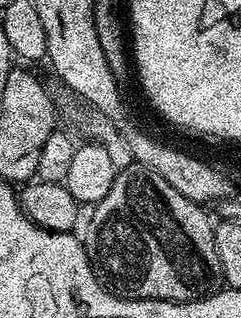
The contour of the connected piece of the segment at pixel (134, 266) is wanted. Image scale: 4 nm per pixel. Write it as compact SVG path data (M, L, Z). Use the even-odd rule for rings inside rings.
M140 166L120 169L115 182L111 182L111 190L107 190L107 198L92 205L90 212L93 213L89 216L89 225L85 228L85 236L83 235L85 253L89 256L89 264L97 273L101 283L105 285L106 289L116 292L118 296L127 300L183 302L184 300L199 300L222 287L221 263L219 262L219 254L215 250L215 238L213 237L215 224L214 221L209 221L209 216L205 213L208 211L202 205L183 198L183 194L179 194L179 190L172 188L164 178L159 178L159 174L155 174L151 169Z

